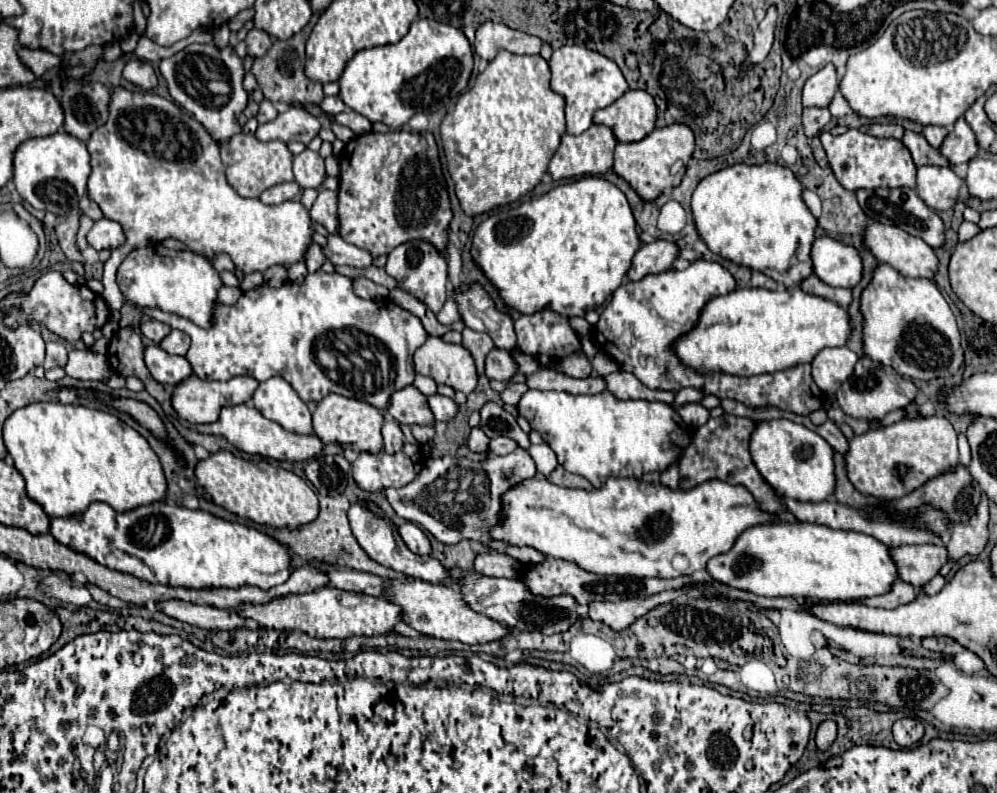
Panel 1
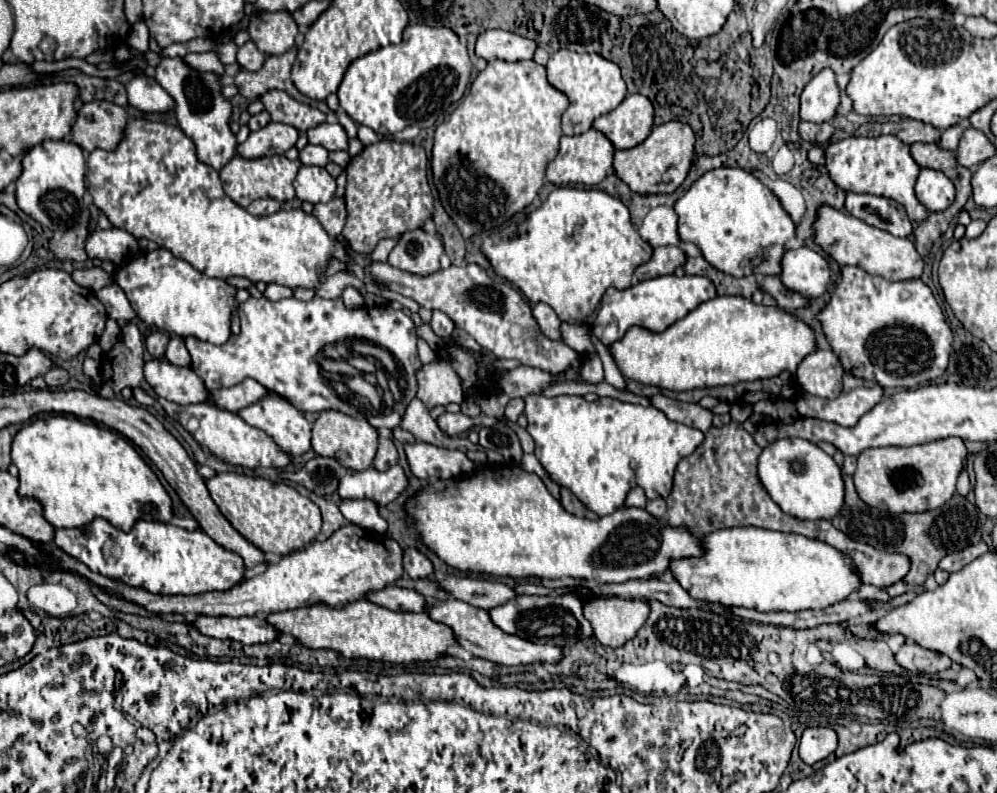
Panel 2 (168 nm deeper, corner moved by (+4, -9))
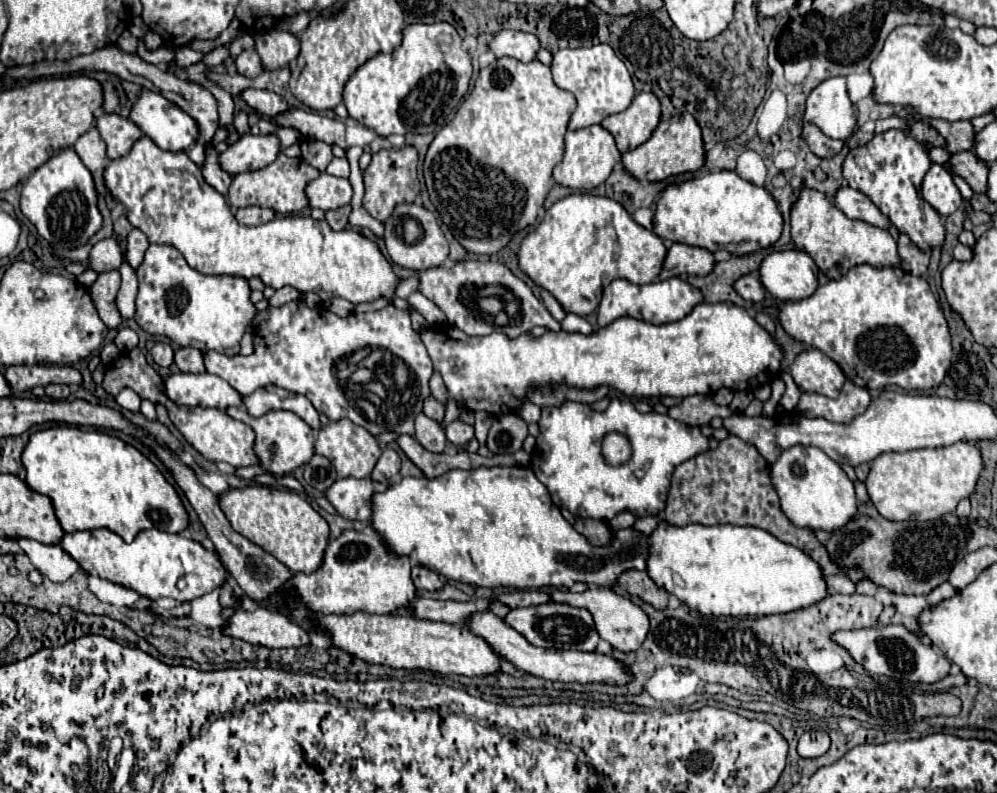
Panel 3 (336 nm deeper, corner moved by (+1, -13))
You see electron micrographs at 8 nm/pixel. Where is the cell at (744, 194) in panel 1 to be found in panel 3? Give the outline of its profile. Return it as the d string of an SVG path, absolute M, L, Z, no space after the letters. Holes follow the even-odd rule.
M717 171L717 173L709 173L705 177L699 177L695 181L669 185L663 191L663 197L657 201L655 215L657 215L655 233L661 239L669 239L673 243L685 243L691 247L703 247L711 253L719 251L725 245L741 243L741 255L749 255L749 253L767 249L773 243L777 243L781 237L781 231L783 231L783 217L781 217L781 211L779 211L775 199L771 197L771 193L765 187L757 187L757 185L741 179L735 171Z

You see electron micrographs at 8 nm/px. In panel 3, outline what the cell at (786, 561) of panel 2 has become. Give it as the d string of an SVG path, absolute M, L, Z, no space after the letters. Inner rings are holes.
M665 521L651 533L649 537L651 553L647 573L651 579L673 593L679 601L687 603L691 609L703 615L751 615L765 617L787 613L795 609L811 607L825 597L829 597L829 585L819 563L807 555L803 549L779 541L769 531L759 527L735 527L735 525L689 525L689 527L673 527Z

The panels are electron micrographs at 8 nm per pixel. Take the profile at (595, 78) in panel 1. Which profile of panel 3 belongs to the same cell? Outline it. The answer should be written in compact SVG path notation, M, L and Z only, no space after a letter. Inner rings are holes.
M597 45L589 49L561 49L553 55L551 73L555 85L571 91L577 99L577 109L571 115L569 131L599 125L605 117L625 111L635 97L635 87L625 63L621 63L609 45Z

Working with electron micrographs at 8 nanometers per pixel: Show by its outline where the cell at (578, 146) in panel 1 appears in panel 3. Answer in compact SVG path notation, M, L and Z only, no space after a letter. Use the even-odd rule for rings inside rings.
M601 125L585 127L579 131L567 131L564 138L565 150L563 161L553 169L555 183L571 189L595 189L599 187L613 171L613 167L621 161L621 153L615 147L613 135L605 131Z

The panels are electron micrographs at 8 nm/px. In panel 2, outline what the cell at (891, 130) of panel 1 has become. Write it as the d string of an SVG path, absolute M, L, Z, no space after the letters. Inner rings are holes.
M904 119L904 121L898 123L896 137L900 137L908 145L912 145L916 141L922 141L922 143L938 143L940 137L942 137L942 129L930 127L928 123L918 123L916 119Z

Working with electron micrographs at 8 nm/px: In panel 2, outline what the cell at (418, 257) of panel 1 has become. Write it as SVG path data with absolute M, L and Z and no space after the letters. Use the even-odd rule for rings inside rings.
M424 229L404 231L394 245L388 263L408 273L430 275L440 269L440 257L444 253L440 233L430 235Z

